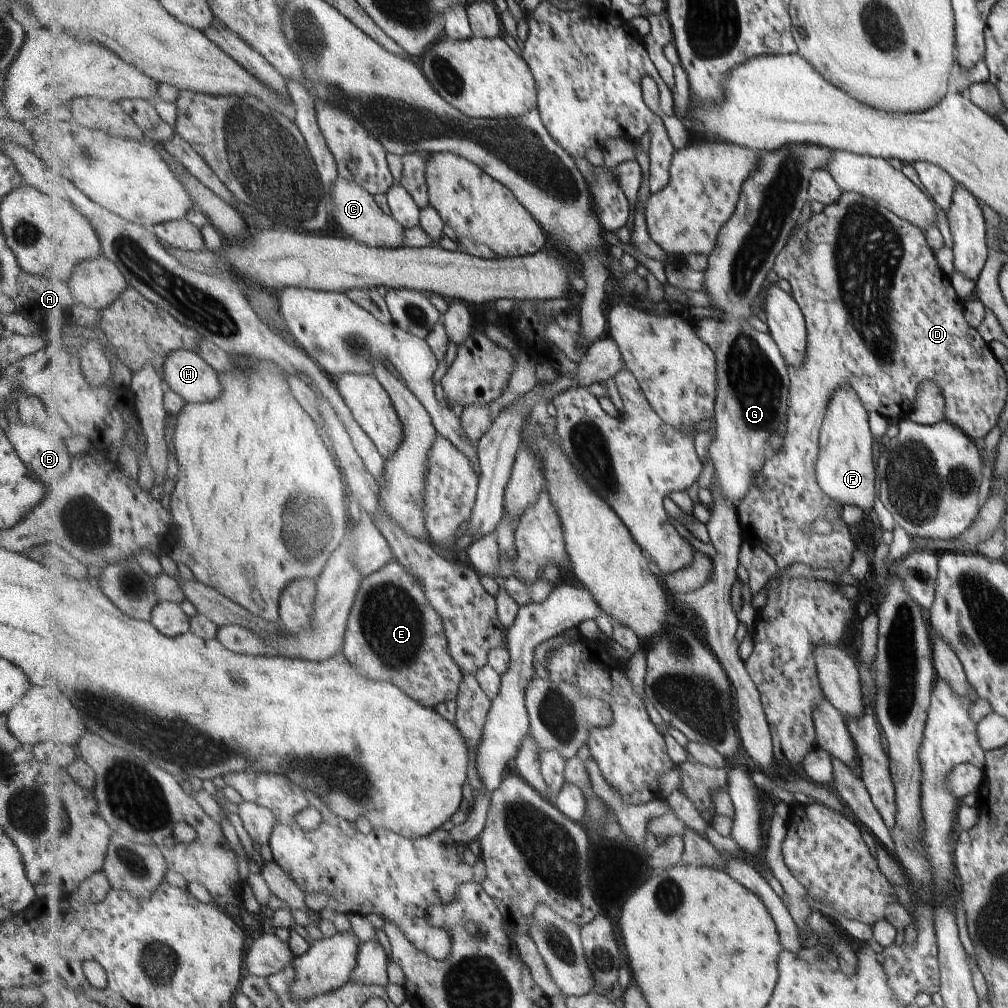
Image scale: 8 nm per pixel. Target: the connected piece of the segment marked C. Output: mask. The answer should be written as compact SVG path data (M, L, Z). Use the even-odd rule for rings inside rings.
M338 176L330 190L330 202L332 203L331 218L347 236L372 247L404 246L404 226L397 222L392 214L387 214L378 202L375 202L373 195L358 182Z

